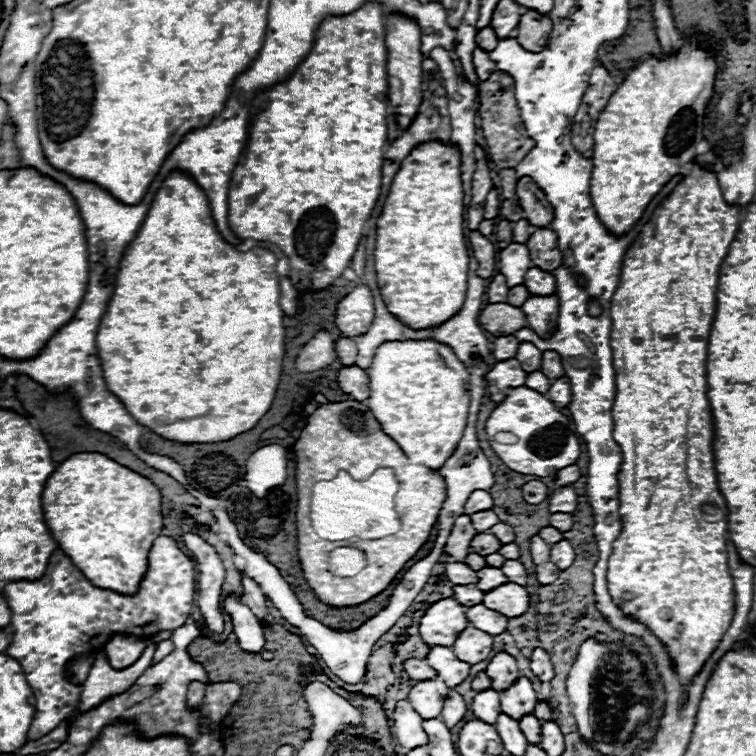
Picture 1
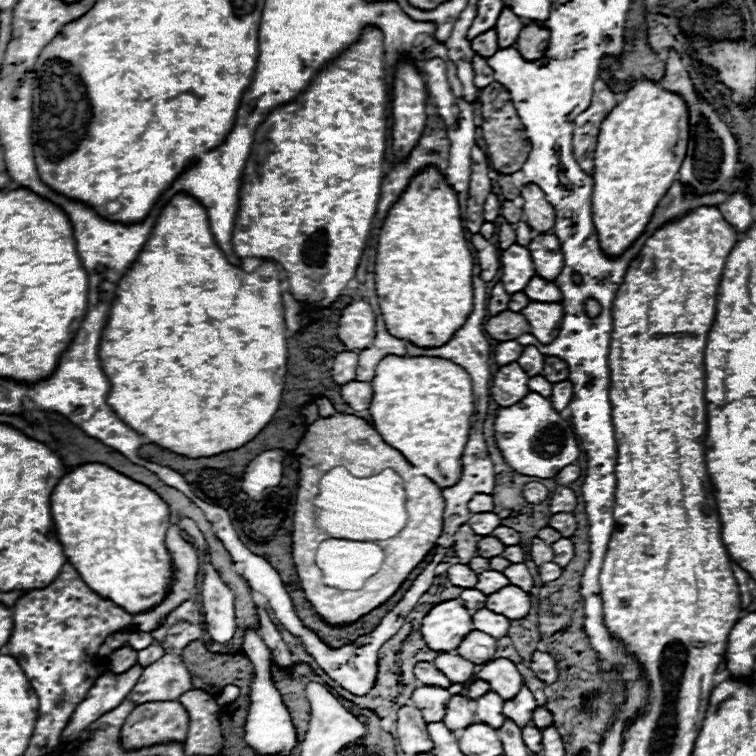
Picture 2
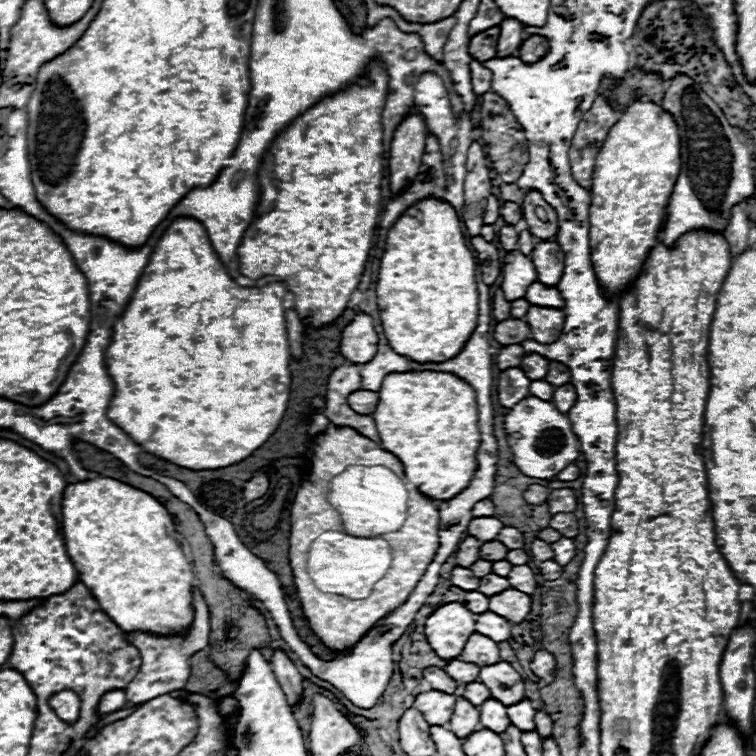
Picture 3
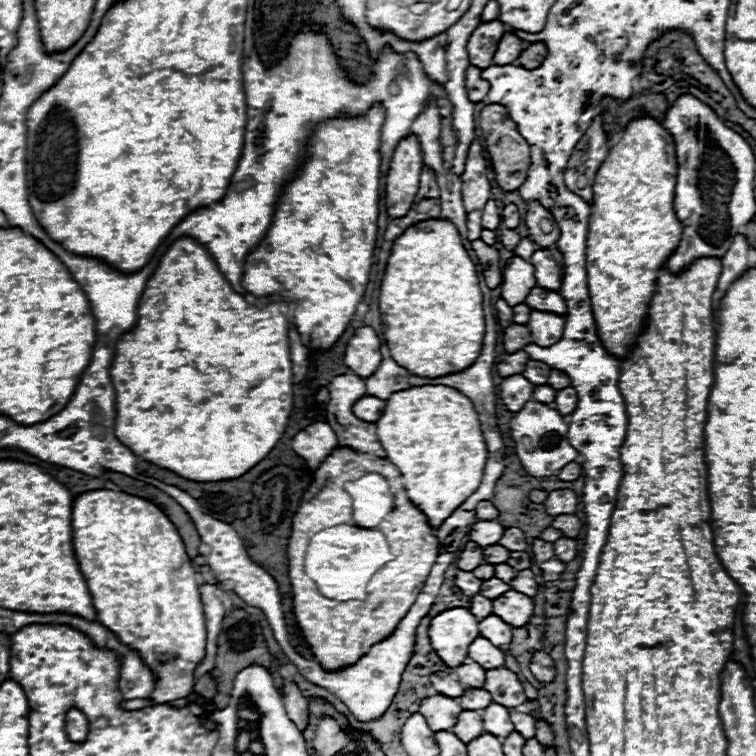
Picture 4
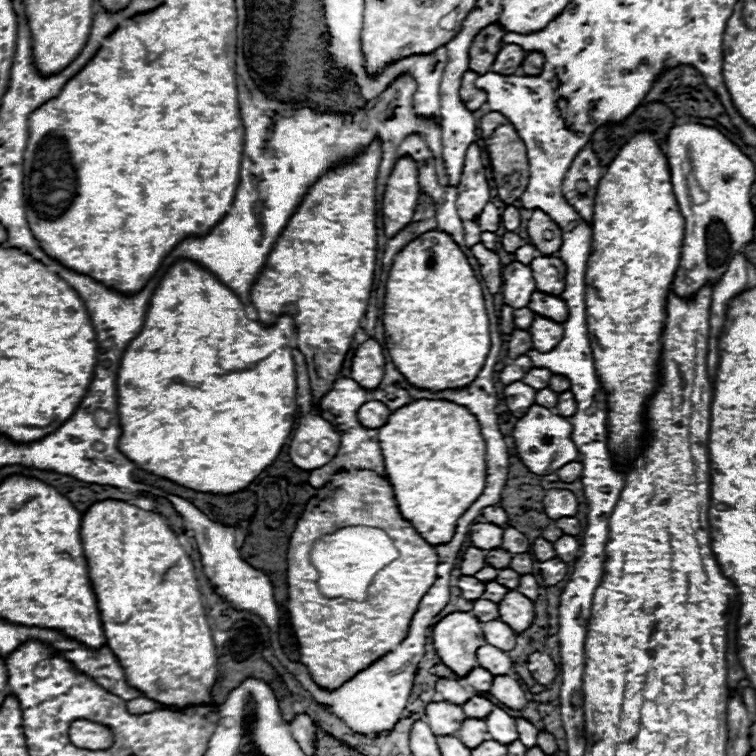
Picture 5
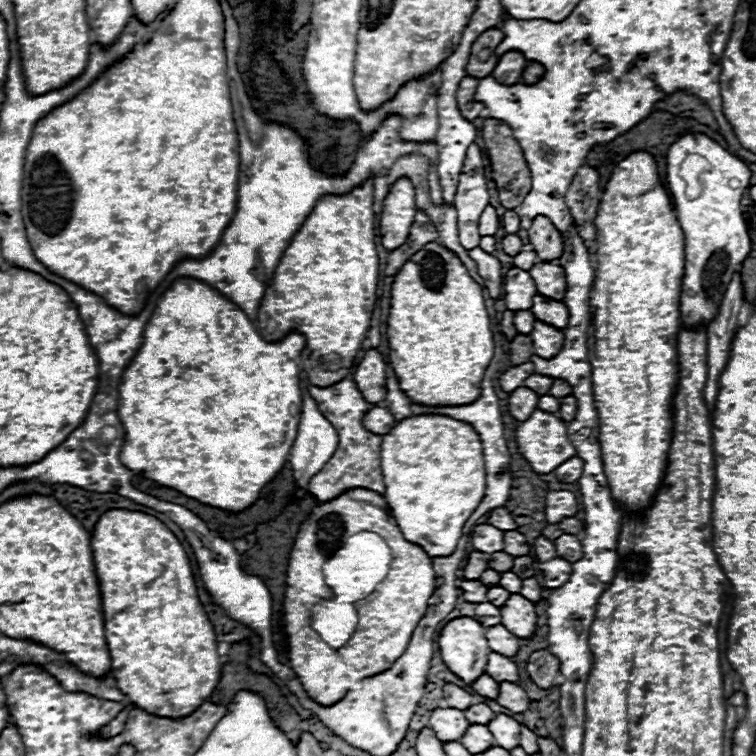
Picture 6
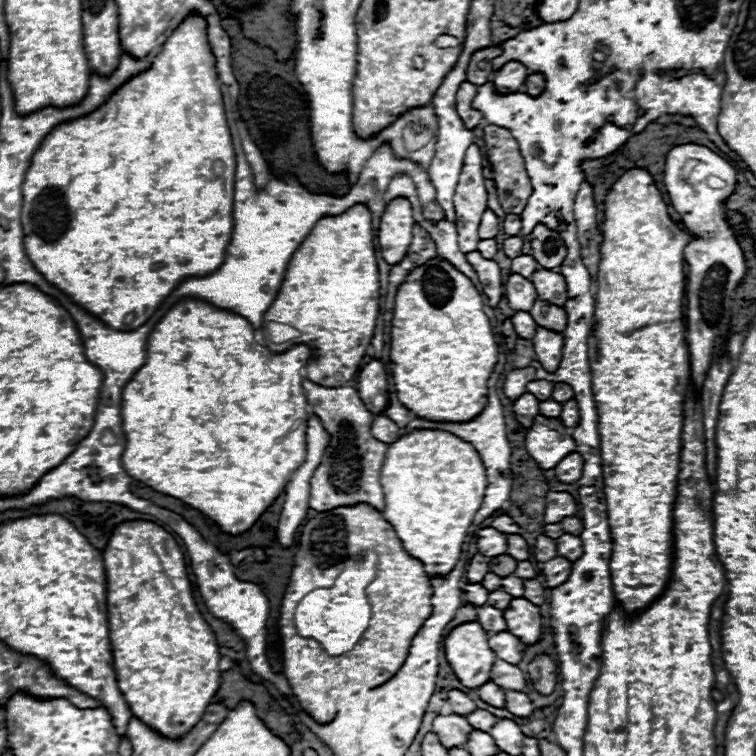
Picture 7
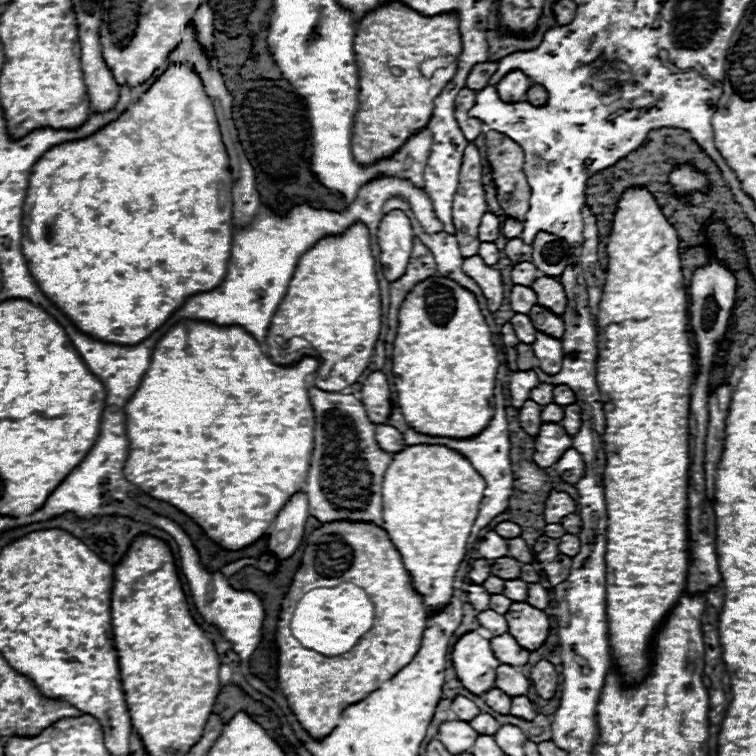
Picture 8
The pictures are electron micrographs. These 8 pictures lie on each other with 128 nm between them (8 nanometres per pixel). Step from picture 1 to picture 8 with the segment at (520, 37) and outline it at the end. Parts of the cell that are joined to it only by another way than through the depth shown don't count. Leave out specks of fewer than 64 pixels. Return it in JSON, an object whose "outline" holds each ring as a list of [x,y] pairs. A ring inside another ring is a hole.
{"outline":[[[532,86],[530,92],[528,92],[528,96],[524,96],[522,100],[524,102],[532,102],[532,106],[544,106],[544,102],[546,102],[546,90],[540,88],[540,86]]]}

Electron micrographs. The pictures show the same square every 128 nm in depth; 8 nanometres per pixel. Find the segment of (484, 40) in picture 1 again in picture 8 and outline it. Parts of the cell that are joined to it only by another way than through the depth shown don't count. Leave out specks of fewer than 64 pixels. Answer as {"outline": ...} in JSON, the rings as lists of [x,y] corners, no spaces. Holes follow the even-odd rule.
{"outline":[[[484,62],[484,64],[480,64],[480,66],[476,66],[476,70],[472,70],[472,74],[468,76],[468,82],[466,82],[466,88],[470,88],[470,90],[476,90],[476,92],[480,92],[480,90],[484,90],[486,86],[488,86],[488,80],[490,80],[490,76],[496,72],[496,64],[492,64],[492,62]]]}

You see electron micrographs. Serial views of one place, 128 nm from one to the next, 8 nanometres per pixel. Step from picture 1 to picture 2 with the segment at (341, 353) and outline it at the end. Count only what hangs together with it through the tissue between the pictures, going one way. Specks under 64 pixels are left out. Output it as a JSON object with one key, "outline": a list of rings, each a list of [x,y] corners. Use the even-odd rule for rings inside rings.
{"outline":[[[342,352],[336,356],[334,360],[334,368],[332,368],[332,380],[338,386],[348,384],[350,380],[356,380],[356,366],[358,364],[358,354],[356,352]]]}

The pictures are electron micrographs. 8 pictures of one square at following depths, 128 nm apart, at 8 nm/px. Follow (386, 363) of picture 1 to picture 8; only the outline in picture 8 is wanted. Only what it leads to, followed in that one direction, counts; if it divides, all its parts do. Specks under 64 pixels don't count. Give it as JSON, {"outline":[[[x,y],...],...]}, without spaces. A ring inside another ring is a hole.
{"outline":[[[410,446],[400,454],[394,454],[392,466],[388,466],[388,474],[384,474],[384,490],[382,490],[384,526],[382,528],[388,532],[388,538],[400,552],[402,562],[412,578],[412,586],[426,604],[428,616],[432,616],[432,612],[444,610],[452,600],[454,574],[460,562],[464,560],[466,542],[472,524],[478,516],[478,506],[484,488],[486,482],[472,468],[472,464],[460,454],[456,454],[454,450],[448,450],[444,446]]]}

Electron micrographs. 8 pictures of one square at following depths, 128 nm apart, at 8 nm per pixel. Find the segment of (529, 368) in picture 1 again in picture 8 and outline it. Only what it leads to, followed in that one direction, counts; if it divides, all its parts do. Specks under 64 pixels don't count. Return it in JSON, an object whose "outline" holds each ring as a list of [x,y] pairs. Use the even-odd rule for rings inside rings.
{"outline":[[[540,384],[536,390],[532,390],[530,400],[534,400],[540,406],[546,406],[552,402],[552,390],[554,390],[552,384]]]}

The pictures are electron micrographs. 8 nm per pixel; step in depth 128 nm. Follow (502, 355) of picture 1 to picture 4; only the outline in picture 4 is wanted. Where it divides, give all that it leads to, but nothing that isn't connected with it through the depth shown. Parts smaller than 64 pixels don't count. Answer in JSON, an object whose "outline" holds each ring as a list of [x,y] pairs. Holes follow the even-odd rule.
{"outline":[[[520,350],[520,352],[516,352],[516,354],[508,354],[508,358],[498,364],[498,374],[500,374],[502,378],[508,378],[508,376],[512,376],[512,374],[522,374],[528,360],[530,360],[530,356],[528,356],[524,350]]]}

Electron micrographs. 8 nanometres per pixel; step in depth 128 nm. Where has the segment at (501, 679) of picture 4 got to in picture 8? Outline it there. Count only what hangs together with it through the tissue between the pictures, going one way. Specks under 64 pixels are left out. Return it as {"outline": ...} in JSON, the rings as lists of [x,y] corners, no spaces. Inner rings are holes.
{"outline":[[[514,696],[512,698],[512,706],[510,706],[510,714],[516,716],[516,718],[522,718],[522,720],[534,720],[536,718],[536,710],[532,708],[532,702],[526,698],[526,696]]]}

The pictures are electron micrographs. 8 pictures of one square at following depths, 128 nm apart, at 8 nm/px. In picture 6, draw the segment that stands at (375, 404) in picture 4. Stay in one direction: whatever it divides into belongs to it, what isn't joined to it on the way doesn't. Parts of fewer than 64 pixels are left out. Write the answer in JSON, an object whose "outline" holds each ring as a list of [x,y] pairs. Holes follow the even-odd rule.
{"outline":[[[374,406],[366,416],[364,416],[364,428],[372,430],[372,434],[388,434],[392,428],[396,426],[396,420],[394,416],[384,410],[384,408],[378,408]]]}

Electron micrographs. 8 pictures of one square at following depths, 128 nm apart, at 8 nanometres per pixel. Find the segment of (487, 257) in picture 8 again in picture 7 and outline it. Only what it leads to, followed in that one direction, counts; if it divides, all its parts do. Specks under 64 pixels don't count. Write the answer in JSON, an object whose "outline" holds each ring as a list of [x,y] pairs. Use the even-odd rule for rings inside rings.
{"outline":[[[482,240],[482,242],[478,244],[478,252],[480,252],[484,258],[492,260],[492,258],[496,256],[496,252],[498,252],[498,244],[496,244],[496,240]]]}

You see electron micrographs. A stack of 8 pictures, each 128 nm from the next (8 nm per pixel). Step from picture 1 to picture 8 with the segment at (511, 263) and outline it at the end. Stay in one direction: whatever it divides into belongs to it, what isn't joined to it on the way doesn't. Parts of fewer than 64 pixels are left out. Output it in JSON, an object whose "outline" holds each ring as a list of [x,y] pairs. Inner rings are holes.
{"outline":[[[514,286],[510,292],[510,306],[518,314],[528,314],[536,306],[536,294],[528,286]]]}

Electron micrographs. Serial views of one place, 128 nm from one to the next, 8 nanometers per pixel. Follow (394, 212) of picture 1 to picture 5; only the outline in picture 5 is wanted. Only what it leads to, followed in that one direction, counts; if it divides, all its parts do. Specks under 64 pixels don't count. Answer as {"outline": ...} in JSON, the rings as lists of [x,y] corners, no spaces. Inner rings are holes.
{"outline":[[[430,230],[422,234],[396,256],[390,278],[386,282],[382,322],[386,330],[386,348],[398,372],[406,376],[412,386],[432,392],[470,386],[470,382],[484,366],[492,344],[482,286],[476,280],[464,252],[456,246],[456,242],[452,242],[452,238],[448,238],[448,234],[440,230]]]}

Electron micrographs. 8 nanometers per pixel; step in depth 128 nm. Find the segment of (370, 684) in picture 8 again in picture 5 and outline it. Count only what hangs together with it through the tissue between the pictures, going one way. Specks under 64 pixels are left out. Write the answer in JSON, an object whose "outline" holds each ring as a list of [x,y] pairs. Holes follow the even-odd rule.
{"outline":[[[340,472],[336,474],[336,480],[332,480],[324,490],[318,490],[318,494],[306,504],[304,514],[296,522],[296,530],[290,538],[288,546],[288,616],[292,630],[296,634],[296,642],[300,648],[300,662],[308,668],[312,680],[324,688],[324,690],[336,690],[350,678],[354,678],[358,672],[366,670],[370,664],[386,656],[392,648],[396,648],[404,638],[408,636],[408,628],[412,622],[412,614],[418,610],[420,600],[424,594],[430,590],[430,586],[436,580],[436,566],[438,566],[438,554],[436,550],[416,534],[416,530],[402,520],[402,514],[396,506],[392,486],[388,478],[378,476],[378,474],[364,474],[364,472]],[[346,526],[376,526],[384,530],[394,546],[398,548],[398,558],[396,562],[388,564],[380,574],[372,580],[372,586],[368,590],[368,598],[364,602],[352,602],[352,600],[342,600],[342,598],[326,598],[320,588],[318,588],[318,570],[310,564],[310,550],[314,542],[324,536],[332,534],[340,528]]]}

